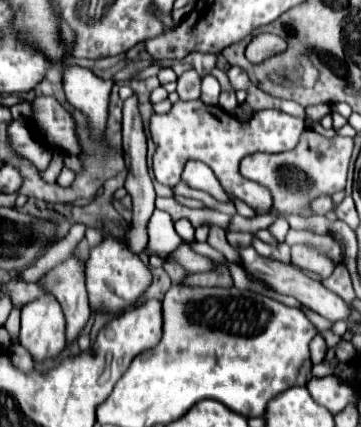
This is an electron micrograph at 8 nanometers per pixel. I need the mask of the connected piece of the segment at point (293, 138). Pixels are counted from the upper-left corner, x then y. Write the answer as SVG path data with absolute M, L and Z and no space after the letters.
M177 100L167 114L153 114L149 120L151 140L155 142L153 172L161 184L175 186L181 178L183 166L189 160L203 160L217 176L223 190L247 202L257 214L267 210L271 194L257 182L249 182L239 174L239 162L255 152L287 152L297 146L305 128L305 120L285 114L283 110L257 110L249 124L241 126L233 116L219 106L207 106L201 100Z

